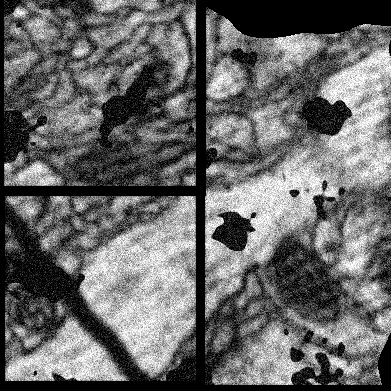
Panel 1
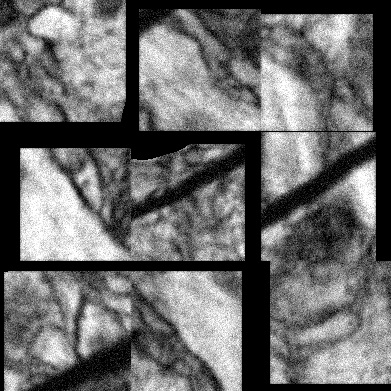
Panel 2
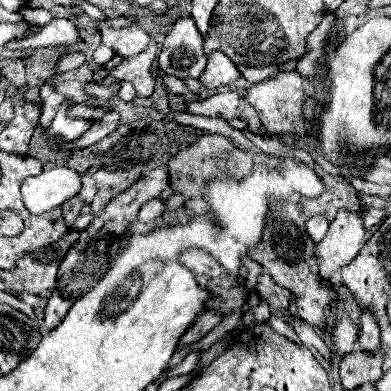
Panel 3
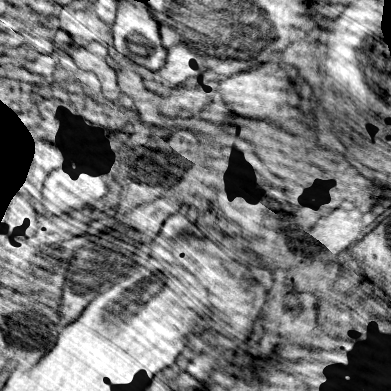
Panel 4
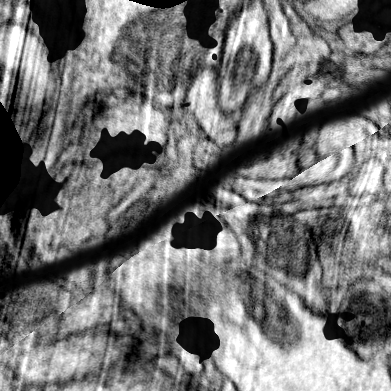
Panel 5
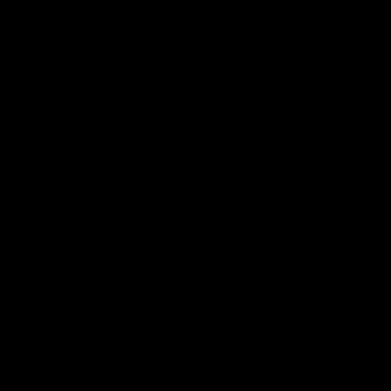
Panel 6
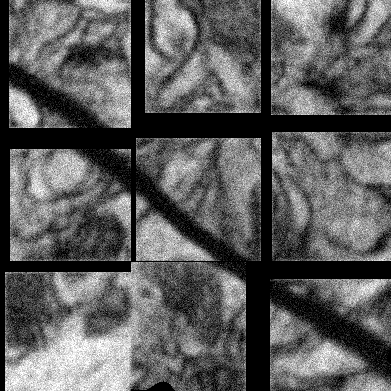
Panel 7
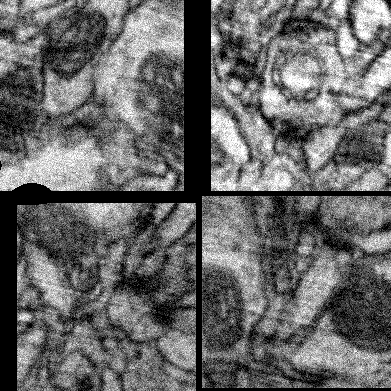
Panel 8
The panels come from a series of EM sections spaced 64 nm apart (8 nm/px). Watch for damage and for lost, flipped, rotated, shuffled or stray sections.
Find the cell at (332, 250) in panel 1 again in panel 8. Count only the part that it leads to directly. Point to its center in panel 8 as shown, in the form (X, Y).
(305, 246)

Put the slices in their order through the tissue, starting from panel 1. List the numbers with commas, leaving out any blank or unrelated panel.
1, 2, 3, 4, 5, 7, 8

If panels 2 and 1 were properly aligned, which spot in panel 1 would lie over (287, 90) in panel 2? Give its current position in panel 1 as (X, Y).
(352, 80)

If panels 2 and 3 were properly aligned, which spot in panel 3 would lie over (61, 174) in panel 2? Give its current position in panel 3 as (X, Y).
(80, 301)

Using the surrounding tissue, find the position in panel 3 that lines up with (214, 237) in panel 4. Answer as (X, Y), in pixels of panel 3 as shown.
(203, 224)

